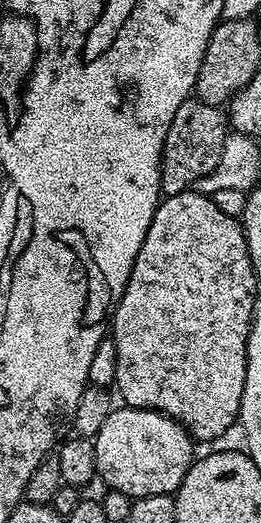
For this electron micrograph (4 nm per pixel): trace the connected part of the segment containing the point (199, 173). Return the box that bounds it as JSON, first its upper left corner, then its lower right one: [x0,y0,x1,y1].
[161,98,231,196]

